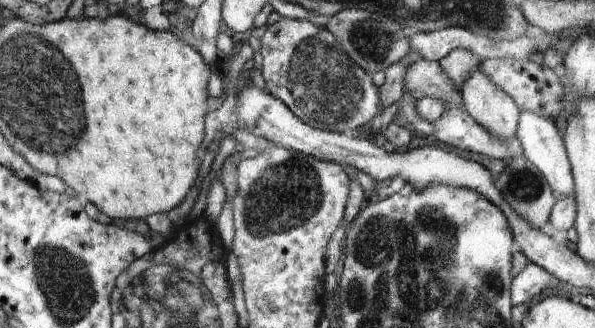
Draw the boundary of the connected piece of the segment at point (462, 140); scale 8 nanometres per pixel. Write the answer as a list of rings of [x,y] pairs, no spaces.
[[[445,109],[433,125],[436,134],[431,140],[435,142],[441,140],[444,144],[451,144],[475,154],[484,154],[489,158],[499,158],[505,162],[523,154],[521,143],[516,136],[500,139],[461,109]]]

